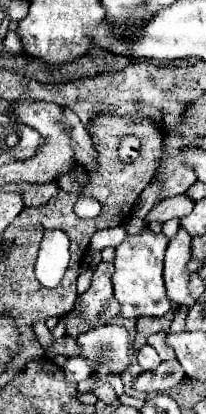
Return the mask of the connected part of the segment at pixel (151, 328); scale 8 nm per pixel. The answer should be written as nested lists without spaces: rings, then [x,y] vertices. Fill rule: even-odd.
[[[172,308],[168,314],[160,316],[160,318],[138,318],[138,324],[136,324],[136,340],[134,340],[134,350],[140,350],[148,336],[154,334],[154,332],[168,332],[170,328],[170,322],[174,320],[174,314],[176,314],[176,308]]]

